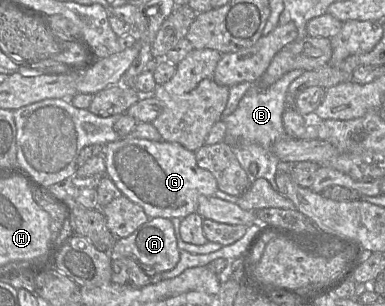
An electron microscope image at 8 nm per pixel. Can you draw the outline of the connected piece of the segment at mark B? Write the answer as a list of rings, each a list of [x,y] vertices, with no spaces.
[[[303,70],[290,71],[265,89],[253,85],[245,93],[236,110],[223,119],[226,124],[224,141],[231,147],[247,173],[250,184],[257,178],[264,178],[275,191],[280,191],[275,180],[280,159],[272,152],[272,146],[279,139],[286,137],[282,118],[286,108],[286,95],[290,84],[302,73]]]

